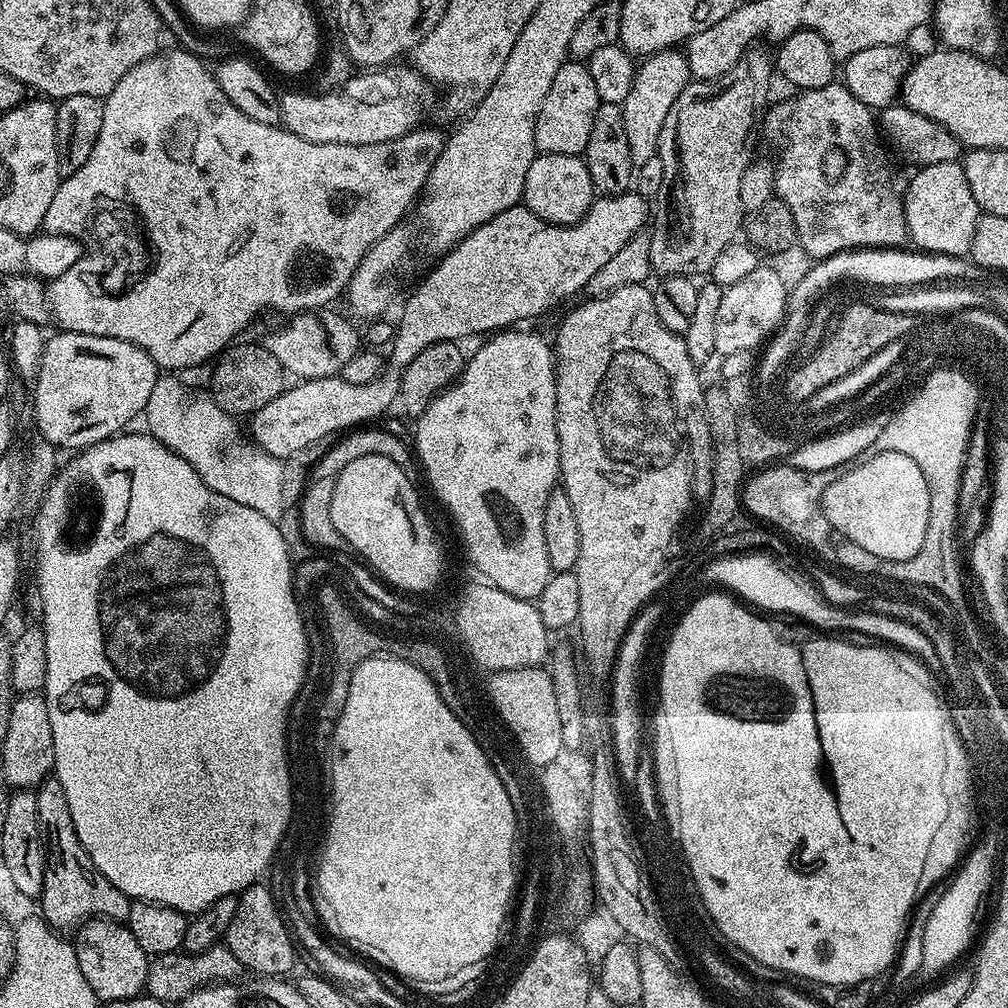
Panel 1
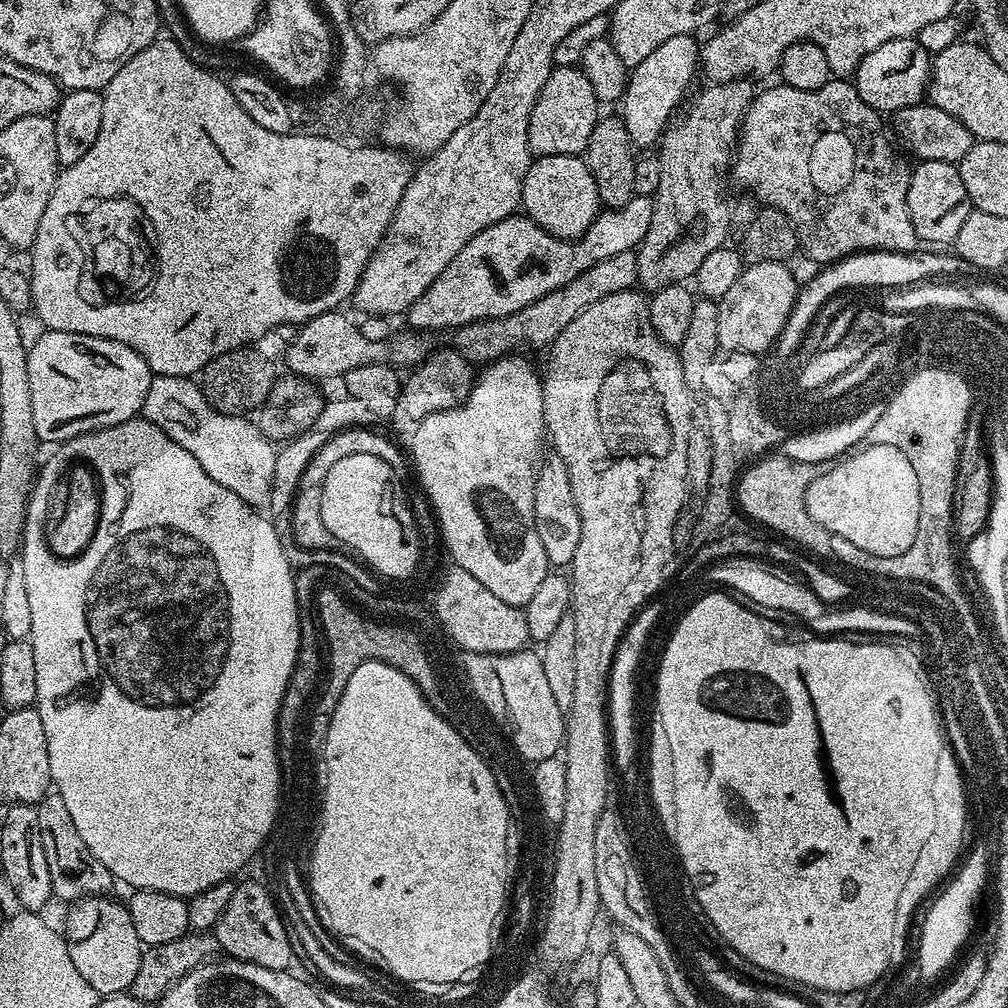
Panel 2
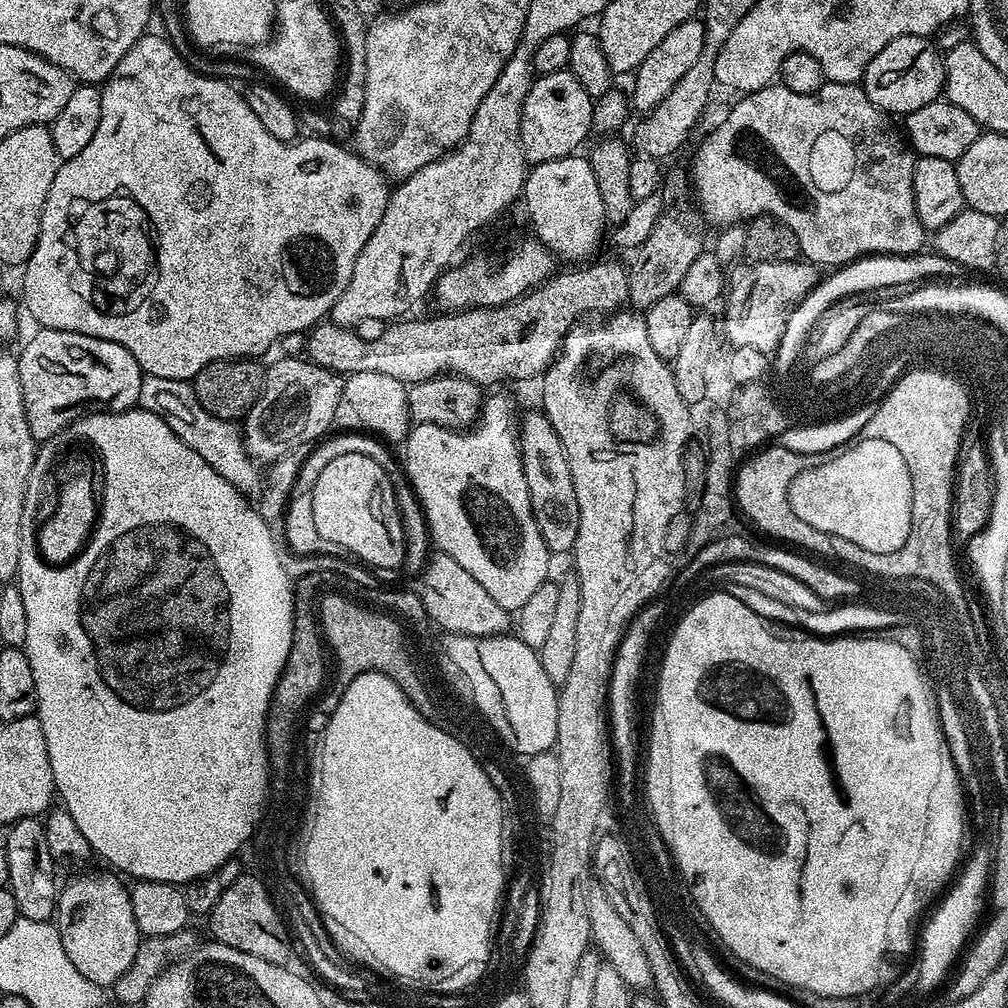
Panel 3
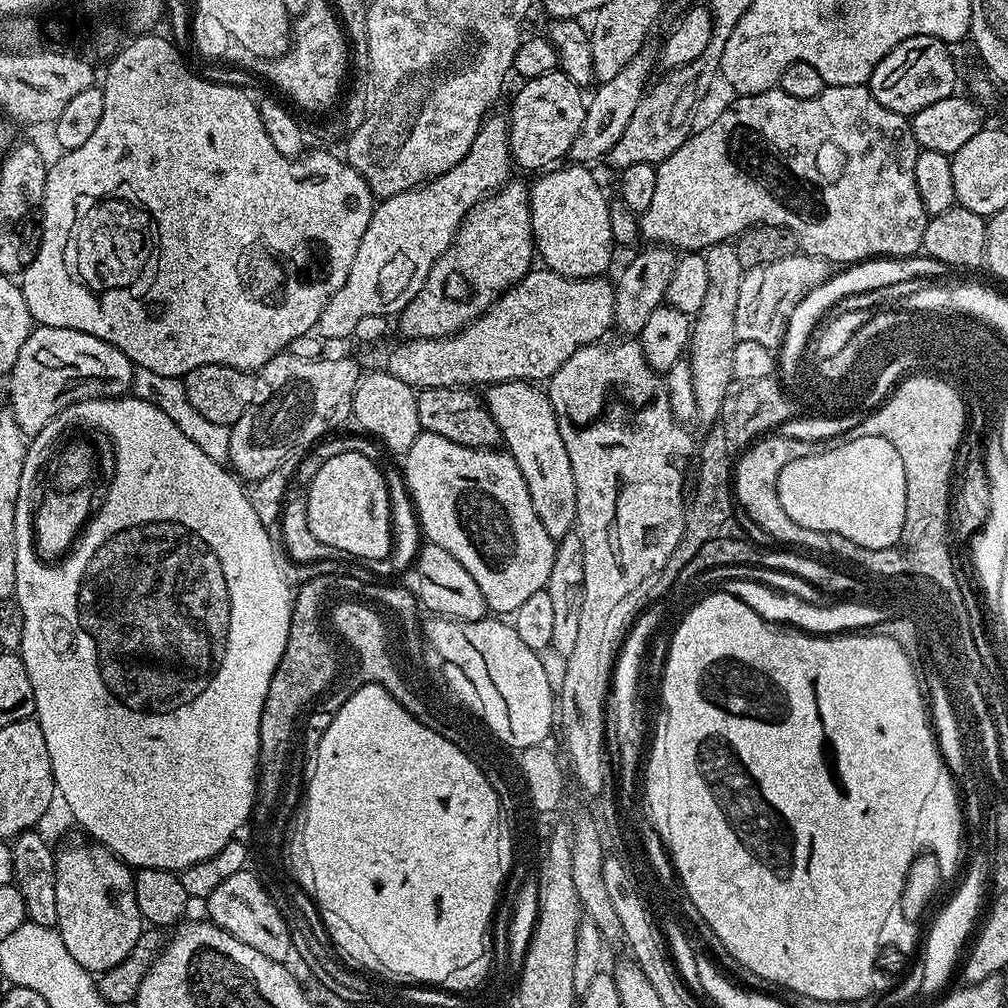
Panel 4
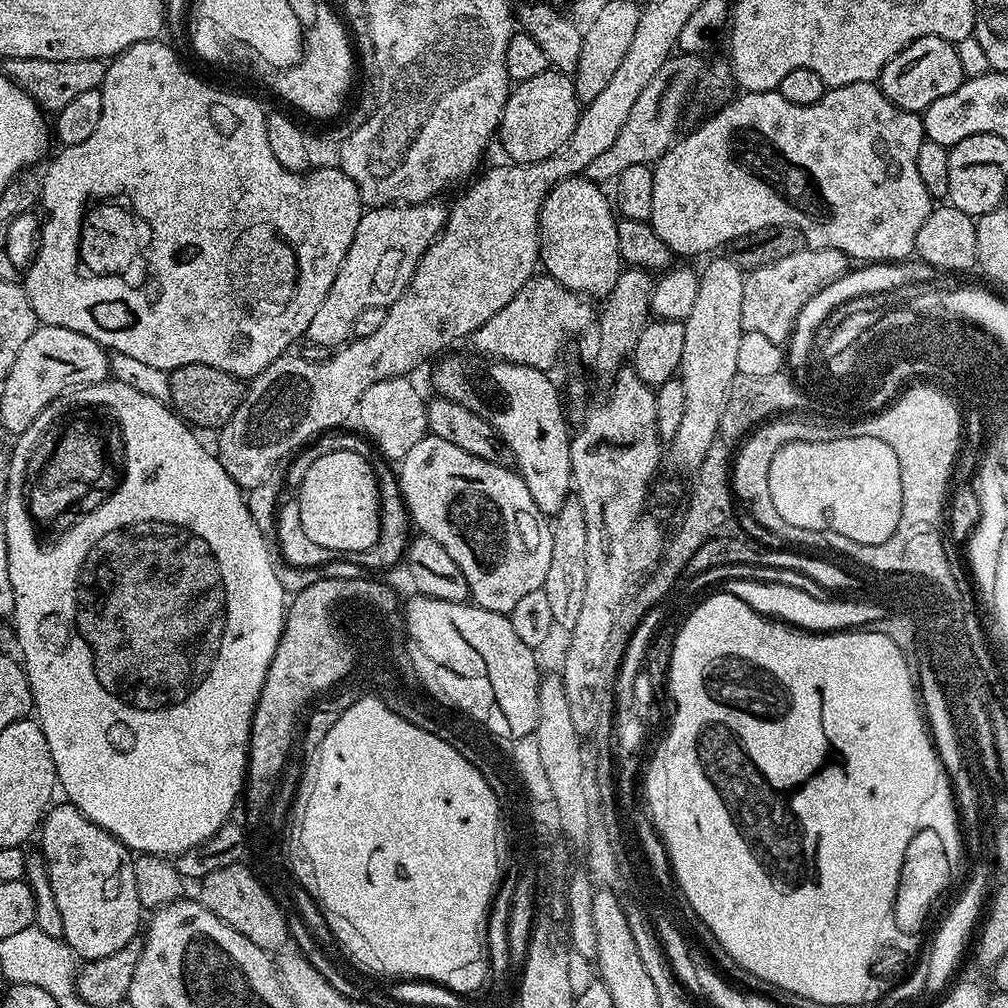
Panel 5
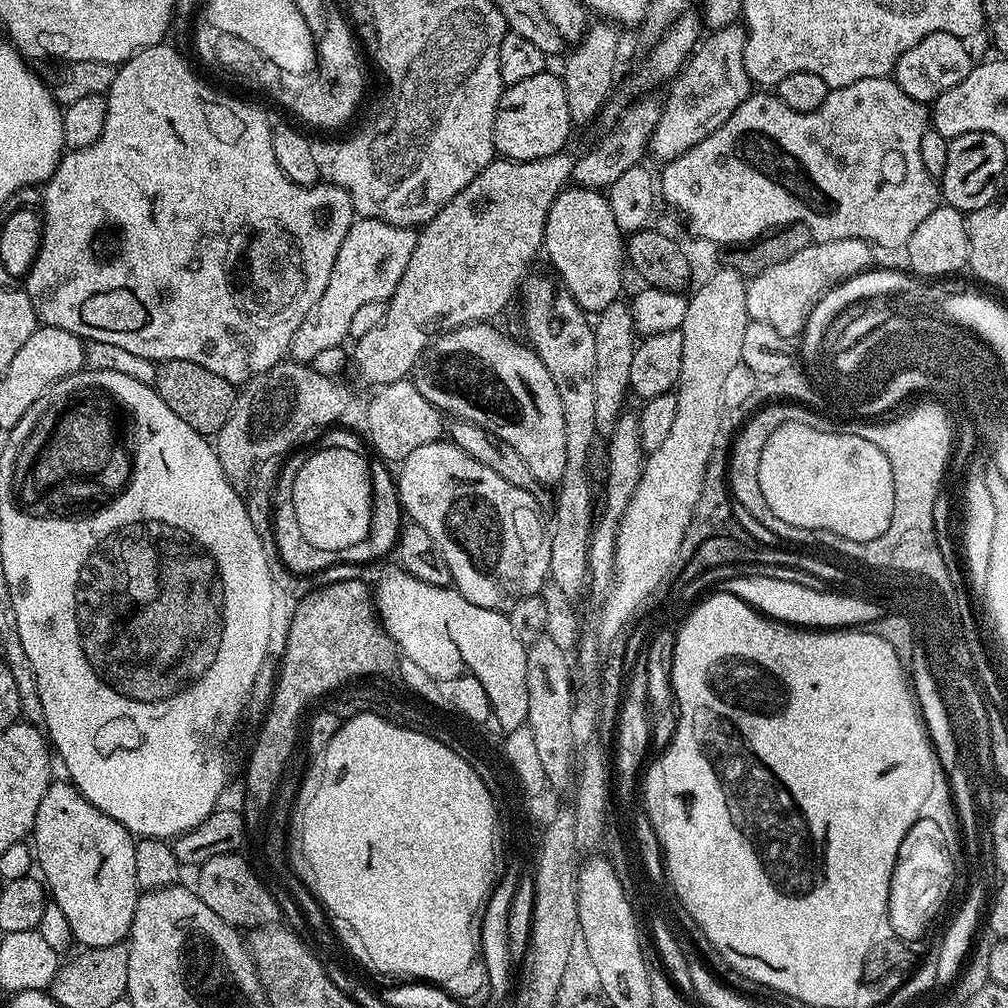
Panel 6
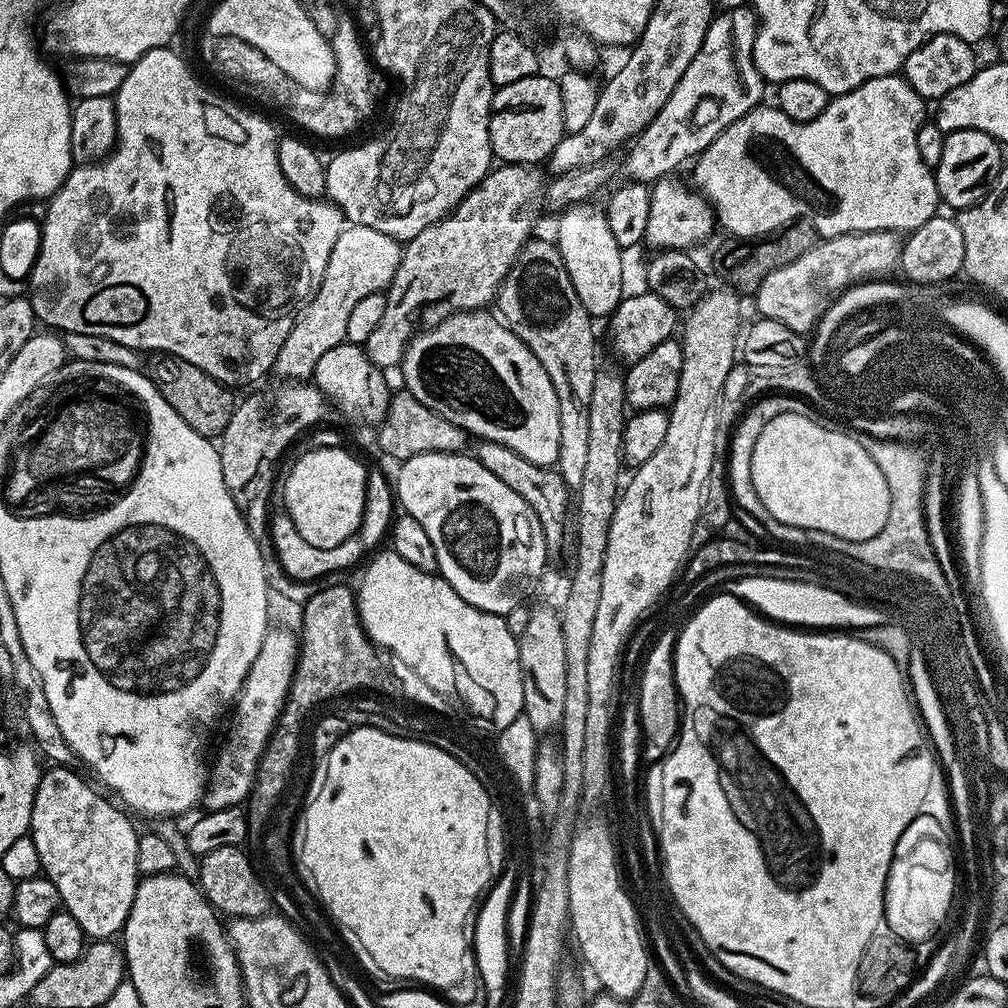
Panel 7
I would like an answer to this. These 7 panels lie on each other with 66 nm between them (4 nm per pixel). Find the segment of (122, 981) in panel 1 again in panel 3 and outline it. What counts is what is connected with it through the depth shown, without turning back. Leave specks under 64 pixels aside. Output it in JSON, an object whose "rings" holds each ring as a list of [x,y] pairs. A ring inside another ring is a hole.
{"rings":[[[111,871],[96,872],[93,876],[80,876],[59,889],[56,897],[54,923],[60,929],[62,950],[74,962],[74,970],[82,978],[101,986],[115,985],[134,960],[141,942],[138,922],[134,922],[132,893],[123,888]]]}

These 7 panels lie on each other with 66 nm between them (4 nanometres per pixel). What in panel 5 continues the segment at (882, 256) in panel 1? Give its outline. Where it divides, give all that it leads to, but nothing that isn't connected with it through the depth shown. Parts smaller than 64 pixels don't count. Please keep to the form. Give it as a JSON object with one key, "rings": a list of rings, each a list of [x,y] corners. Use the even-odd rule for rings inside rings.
{"rings":[[[909,258],[903,262],[868,262],[863,266],[853,267],[845,272],[842,278],[830,282],[830,286],[826,286],[826,290],[818,290],[818,294],[814,294],[814,298],[810,298],[810,302],[806,302],[806,306],[802,306],[802,314],[798,314],[798,318],[792,327],[791,337],[787,343],[790,365],[801,365],[804,355],[810,356],[808,345],[809,341],[813,340],[813,329],[820,323],[821,317],[829,309],[835,307],[844,308],[848,306],[851,300],[856,300],[859,296],[876,296],[879,292],[892,292],[895,290],[896,284],[900,282],[906,284],[920,283],[922,284],[920,286],[924,286],[927,285],[924,283],[931,276],[934,276],[934,269],[919,258]]]}

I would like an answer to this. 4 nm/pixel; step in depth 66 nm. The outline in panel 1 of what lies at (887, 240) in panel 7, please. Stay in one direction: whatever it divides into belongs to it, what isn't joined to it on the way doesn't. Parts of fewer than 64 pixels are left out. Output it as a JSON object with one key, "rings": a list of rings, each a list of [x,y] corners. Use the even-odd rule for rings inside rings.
{"rings":[[[764,266],[750,270],[750,274],[742,278],[742,282],[734,282],[734,286],[724,289],[718,315],[714,317],[716,356],[723,358],[726,354],[735,354],[738,350],[757,351],[783,322],[789,289],[789,285],[784,285],[783,278],[774,269]]]}

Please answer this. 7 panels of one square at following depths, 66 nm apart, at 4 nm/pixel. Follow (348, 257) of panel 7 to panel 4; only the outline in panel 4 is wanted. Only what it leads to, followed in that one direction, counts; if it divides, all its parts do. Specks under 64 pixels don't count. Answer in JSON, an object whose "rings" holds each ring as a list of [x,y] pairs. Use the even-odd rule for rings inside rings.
{"rings":[[[496,115],[484,117],[474,146],[470,146],[458,166],[419,188],[385,196],[373,207],[370,226],[366,226],[362,242],[358,242],[358,254],[354,254],[354,266],[350,266],[350,274],[342,287],[329,296],[320,315],[318,332],[326,339],[349,339],[354,326],[358,326],[366,314],[391,317],[403,312],[405,301],[419,294],[434,262],[452,245],[468,211],[508,183],[514,172],[508,117]]]}

